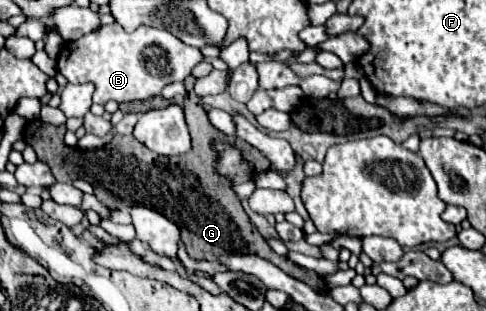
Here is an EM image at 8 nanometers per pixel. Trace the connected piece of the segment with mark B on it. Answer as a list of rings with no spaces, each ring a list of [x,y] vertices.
[[[119,23],[101,25],[101,29],[83,35],[77,41],[65,43],[57,59],[57,69],[69,83],[95,83],[95,103],[129,103],[145,101],[161,93],[169,83],[183,81],[191,75],[193,67],[203,61],[197,47],[189,47],[165,29],[139,25],[135,31],[125,31]]]

